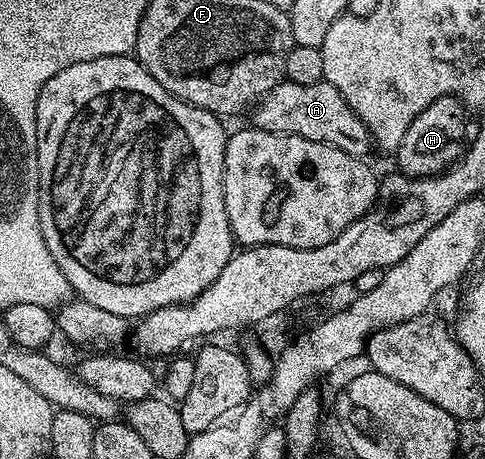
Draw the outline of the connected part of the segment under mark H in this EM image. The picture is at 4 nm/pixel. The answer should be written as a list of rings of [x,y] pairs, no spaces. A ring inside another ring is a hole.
[[[442,97],[429,103],[429,107],[417,114],[413,123],[409,123],[405,139],[401,139],[397,150],[398,172],[405,173],[408,177],[432,177],[434,173],[441,173],[460,160],[465,152],[465,138],[468,136],[463,113],[465,114],[465,106],[457,97]]]

